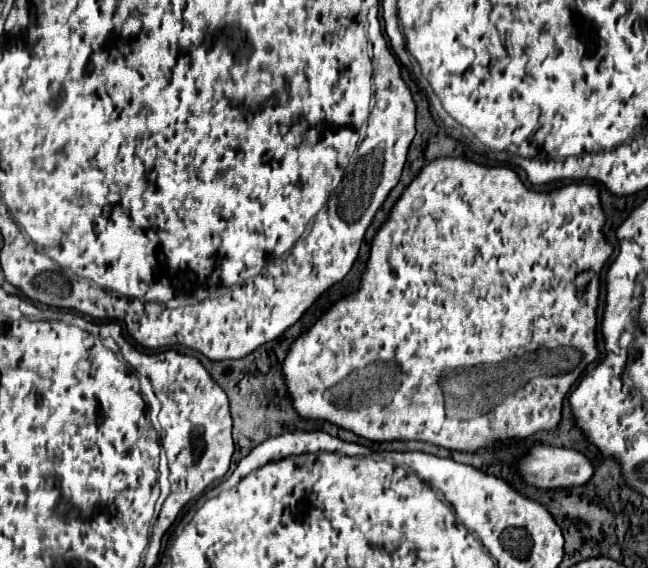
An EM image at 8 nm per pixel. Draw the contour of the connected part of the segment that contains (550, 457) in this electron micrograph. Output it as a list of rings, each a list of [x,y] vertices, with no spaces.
[[[539,443],[519,461],[519,471],[527,483],[545,489],[585,485],[595,475],[593,463],[583,453]]]

